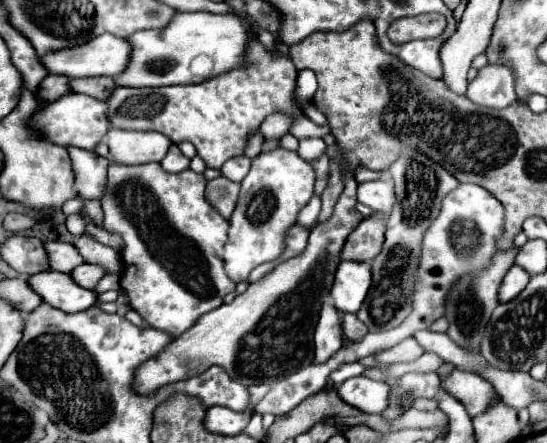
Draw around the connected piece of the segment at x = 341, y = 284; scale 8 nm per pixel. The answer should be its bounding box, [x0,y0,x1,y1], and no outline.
[331,262,371,314]

